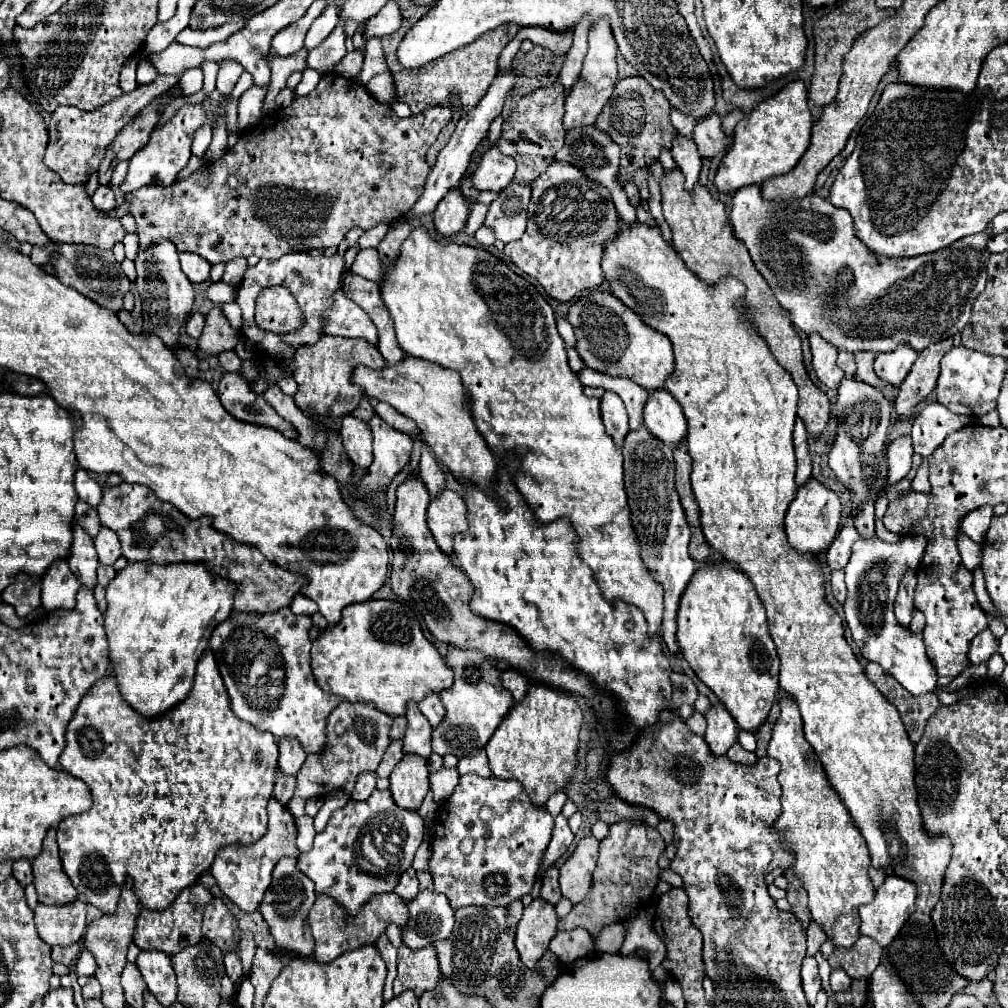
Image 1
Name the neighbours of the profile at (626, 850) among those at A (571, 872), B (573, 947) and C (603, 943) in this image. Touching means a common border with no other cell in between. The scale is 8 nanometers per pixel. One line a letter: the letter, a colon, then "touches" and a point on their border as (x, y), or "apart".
A: touches (591, 876)
B: touches (578, 927)
C: touches (607, 926)

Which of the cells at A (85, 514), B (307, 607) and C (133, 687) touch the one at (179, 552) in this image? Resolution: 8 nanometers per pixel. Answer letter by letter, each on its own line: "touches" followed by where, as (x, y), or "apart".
A: touches (98, 516)
B: touches (292, 599)
C: touches (194, 563)

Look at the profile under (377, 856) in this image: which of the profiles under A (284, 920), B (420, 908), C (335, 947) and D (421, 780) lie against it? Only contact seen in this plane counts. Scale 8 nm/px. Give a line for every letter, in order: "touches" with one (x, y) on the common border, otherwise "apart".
A: touches (306, 876)
B: apart
C: touches (362, 905)
D: touches (398, 805)

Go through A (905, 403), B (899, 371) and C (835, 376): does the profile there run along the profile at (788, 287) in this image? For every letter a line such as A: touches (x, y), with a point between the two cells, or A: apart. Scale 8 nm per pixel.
A: touches (934, 342)
B: touches (898, 346)
C: touches (824, 339)

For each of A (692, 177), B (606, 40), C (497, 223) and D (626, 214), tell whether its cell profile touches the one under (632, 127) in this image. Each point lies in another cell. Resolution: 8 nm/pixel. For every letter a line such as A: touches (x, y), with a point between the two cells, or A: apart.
A: touches (673, 141)
B: touches (605, 104)
C: apart
D: touches (619, 152)

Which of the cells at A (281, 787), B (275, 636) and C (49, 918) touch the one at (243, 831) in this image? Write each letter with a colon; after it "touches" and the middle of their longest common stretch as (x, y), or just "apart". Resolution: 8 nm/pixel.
A: touches (274, 784)
B: touches (229, 701)
C: touches (82, 901)

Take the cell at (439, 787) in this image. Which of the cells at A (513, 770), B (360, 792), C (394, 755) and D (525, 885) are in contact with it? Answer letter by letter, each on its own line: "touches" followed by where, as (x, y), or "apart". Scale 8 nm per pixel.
A: apart
B: apart
C: apart
D: touches (452, 793)

